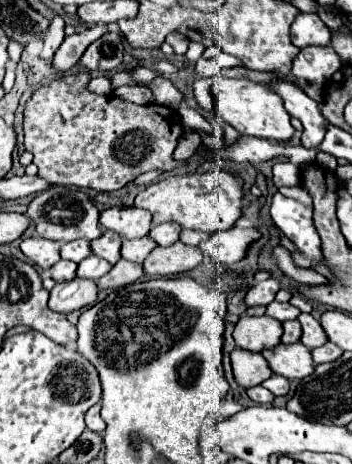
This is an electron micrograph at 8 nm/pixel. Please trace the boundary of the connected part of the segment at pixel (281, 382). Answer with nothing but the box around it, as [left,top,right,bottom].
[261,375,289,395]

